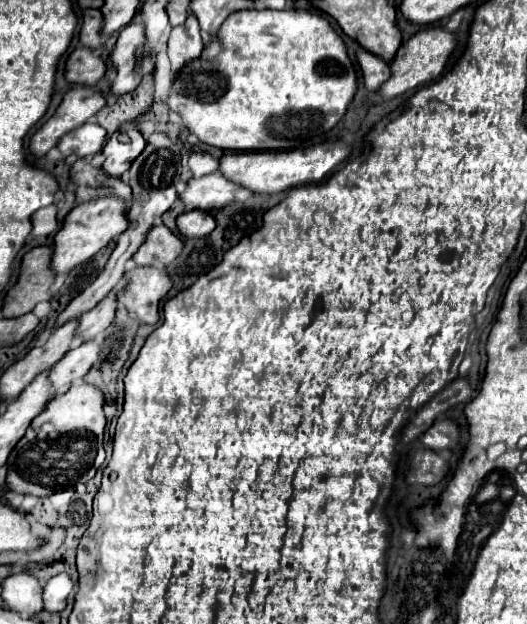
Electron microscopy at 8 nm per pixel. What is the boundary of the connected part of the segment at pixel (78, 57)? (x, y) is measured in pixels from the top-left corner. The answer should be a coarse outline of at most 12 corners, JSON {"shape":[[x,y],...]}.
{"shape":[[77,47],[65,61],[65,79],[93,85],[105,63],[87,47]]}

